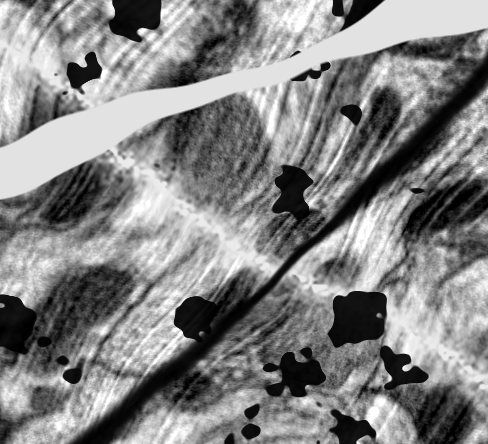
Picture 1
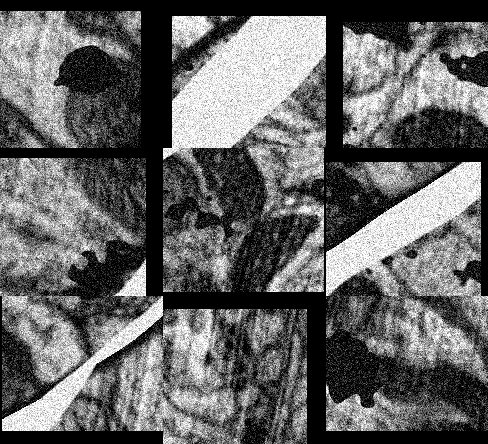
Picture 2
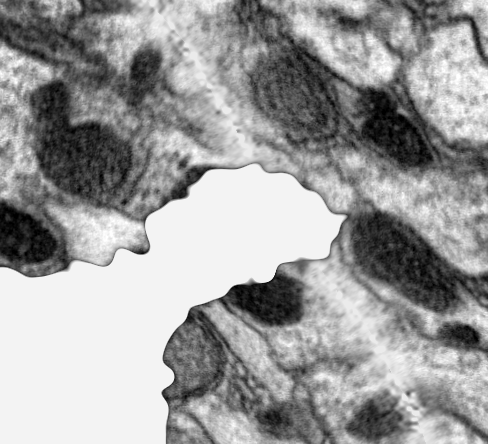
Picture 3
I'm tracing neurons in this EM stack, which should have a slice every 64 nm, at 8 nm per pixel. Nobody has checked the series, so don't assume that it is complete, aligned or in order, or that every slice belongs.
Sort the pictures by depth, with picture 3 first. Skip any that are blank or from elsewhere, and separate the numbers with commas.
3, 1, 2

